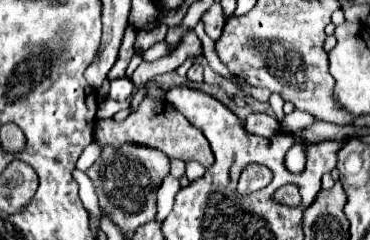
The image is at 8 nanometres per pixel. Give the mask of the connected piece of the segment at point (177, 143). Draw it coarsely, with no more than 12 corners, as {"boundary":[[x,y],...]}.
{"boundary":[[147,97],[123,121],[99,119],[99,145],[141,143],[214,162],[209,142],[171,103]]}

